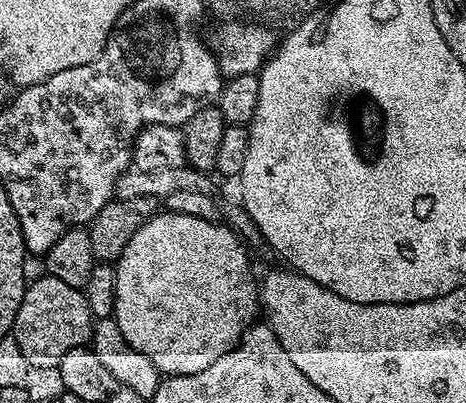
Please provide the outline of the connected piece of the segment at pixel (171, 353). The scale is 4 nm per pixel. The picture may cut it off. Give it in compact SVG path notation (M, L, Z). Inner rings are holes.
M168 212L154 214L148 222L141 225L139 232L135 232L135 236L131 236L127 248L123 248L123 252L115 263L117 279L115 280L115 308L113 312L123 340L127 340L127 344L131 348L135 348L135 352L143 352L143 356L147 356L147 360L151 360L151 364L155 364L158 375L161 376L194 374L195 372L203 372L203 368L215 364L215 360L219 360L219 356L223 356L237 347L238 342L245 337L245 331L254 325L256 318L253 317L259 314L259 282L256 277L253 279L253 270L249 267L248 252L250 253L246 243L228 225L209 222L206 218L199 216L183 216Z

